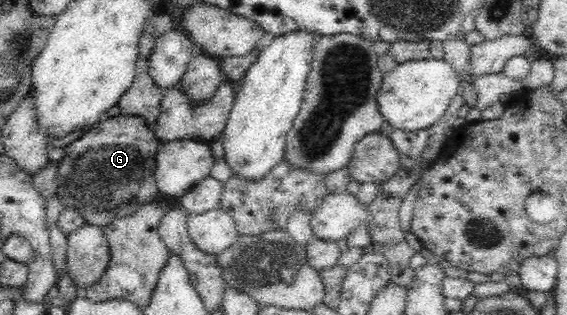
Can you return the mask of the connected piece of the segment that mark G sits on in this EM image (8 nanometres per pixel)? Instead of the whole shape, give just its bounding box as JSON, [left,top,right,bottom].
[56,112,161,227]

